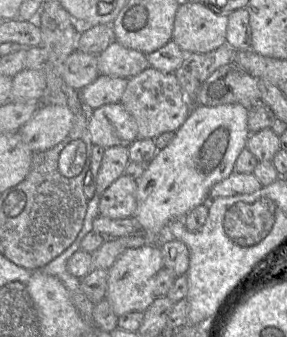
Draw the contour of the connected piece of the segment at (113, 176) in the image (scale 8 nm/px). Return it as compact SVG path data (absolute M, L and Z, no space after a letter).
M119 145L106 148L98 171L96 193L102 194L123 175L129 162L128 147Z

